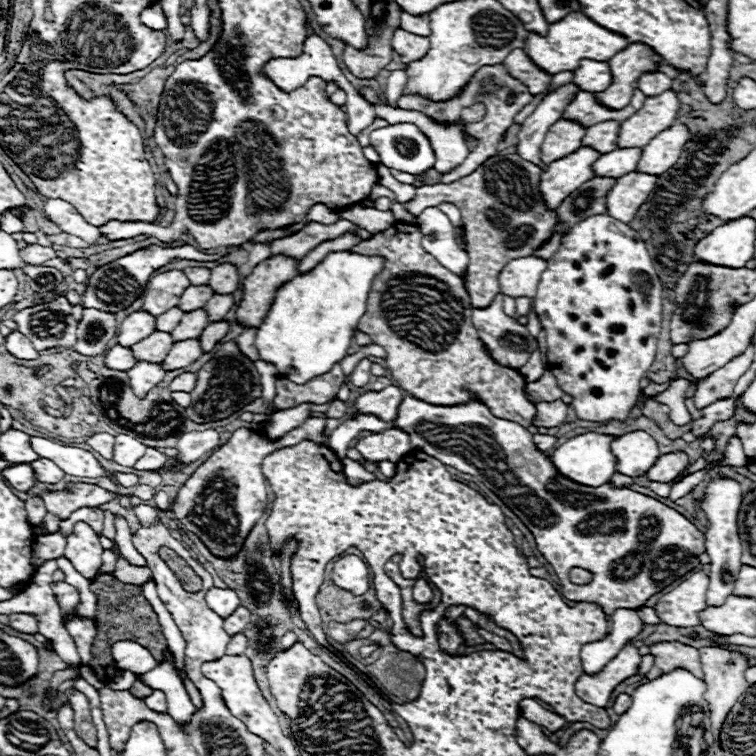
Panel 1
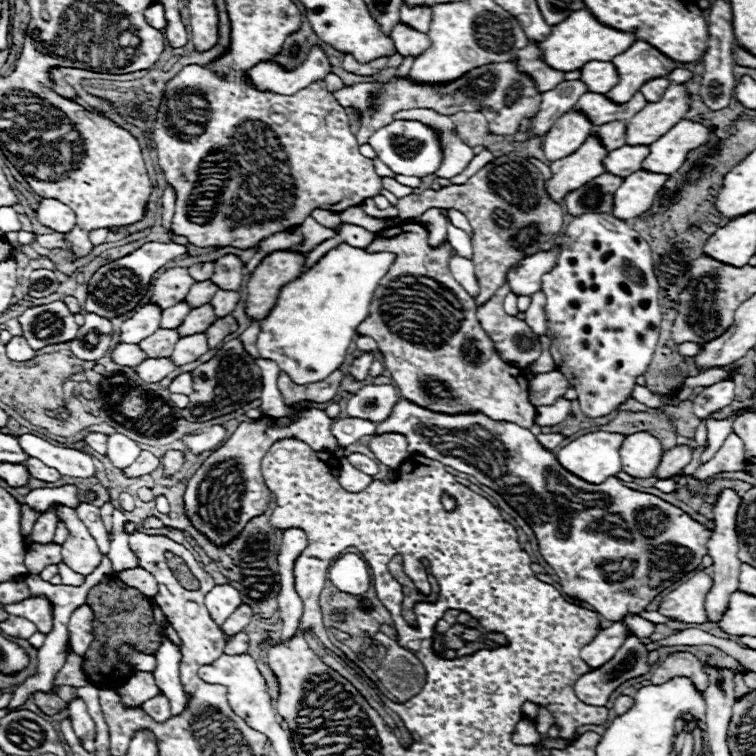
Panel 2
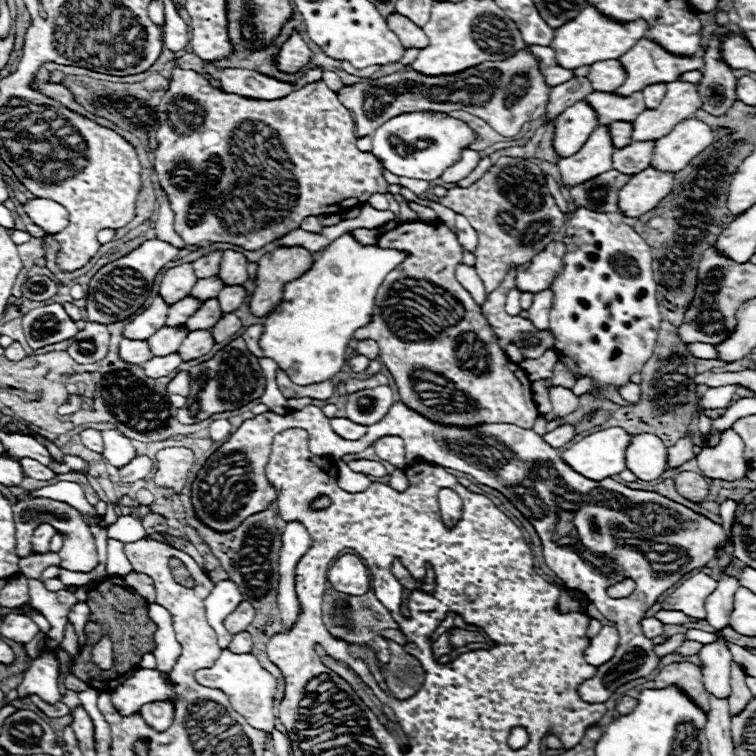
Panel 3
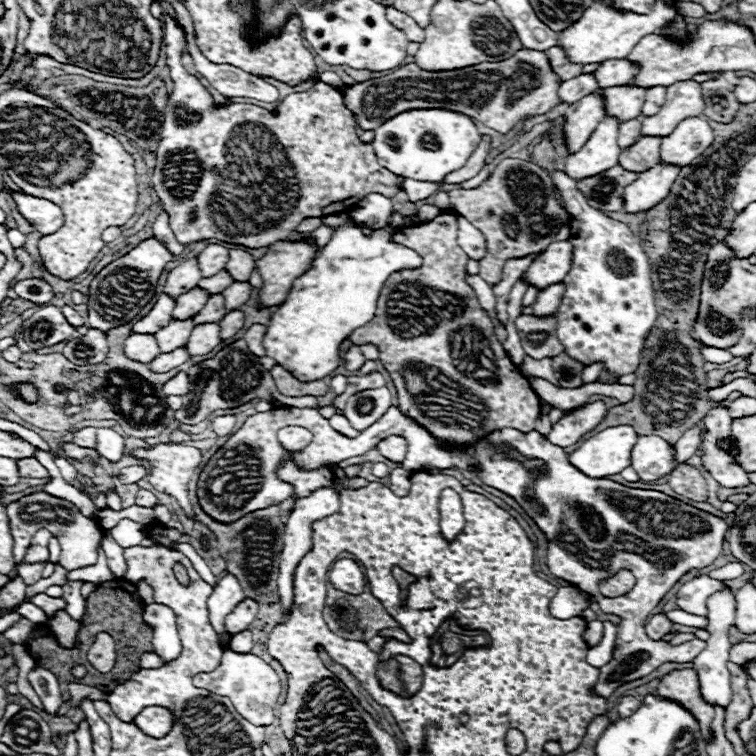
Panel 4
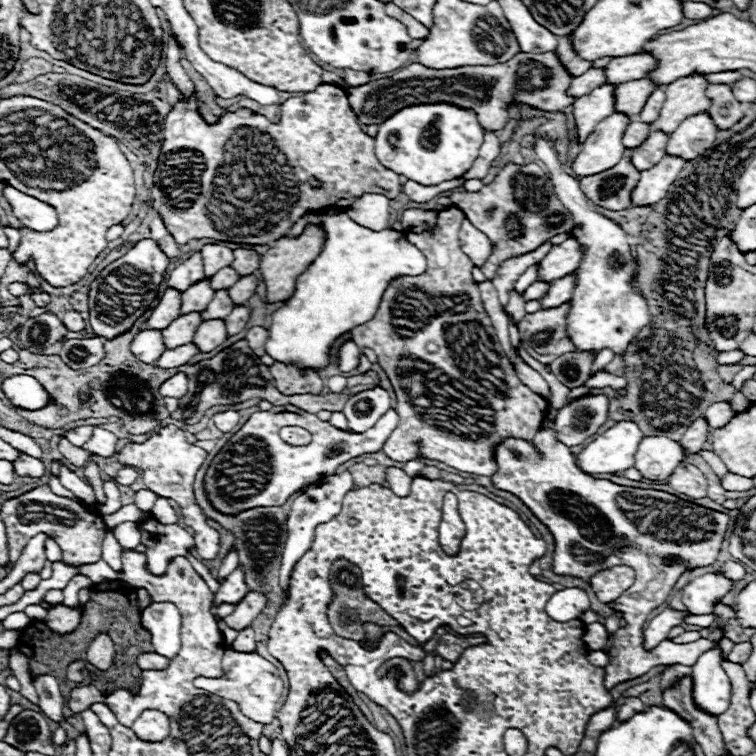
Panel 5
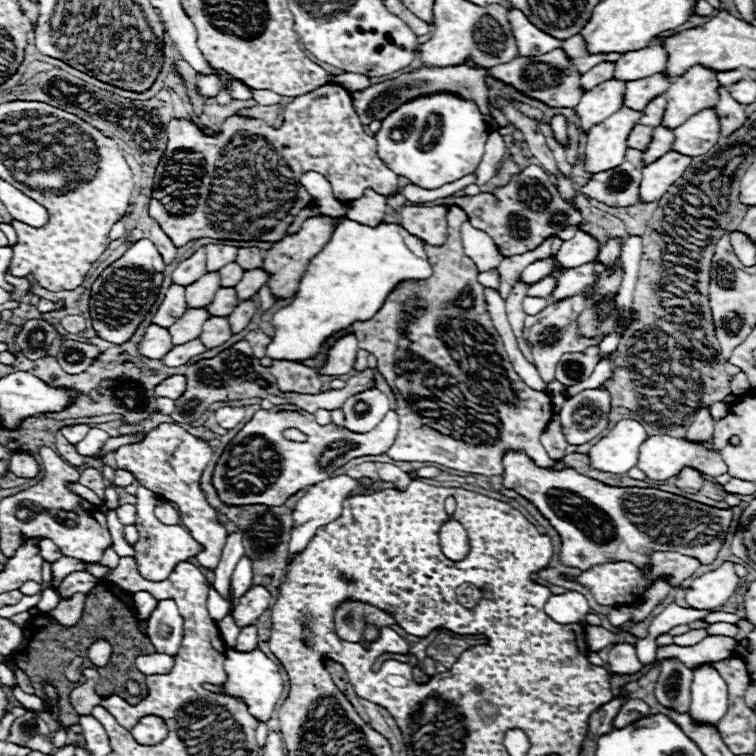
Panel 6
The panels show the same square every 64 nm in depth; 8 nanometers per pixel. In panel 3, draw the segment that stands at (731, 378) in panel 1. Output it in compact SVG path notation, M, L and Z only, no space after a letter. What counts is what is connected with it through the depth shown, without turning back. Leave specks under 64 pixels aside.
M720 386L720 388L708 388L704 392L704 396L700 398L702 400L702 406L704 408L724 408L732 402L732 394L736 392L738 386Z

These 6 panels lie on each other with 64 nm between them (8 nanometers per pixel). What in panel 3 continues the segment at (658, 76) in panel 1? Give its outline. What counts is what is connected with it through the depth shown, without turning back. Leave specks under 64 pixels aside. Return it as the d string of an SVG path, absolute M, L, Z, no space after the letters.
M652 84L652 86L646 86L644 90L644 102L646 102L646 108L652 110L654 106L658 106L666 94L666 84Z

